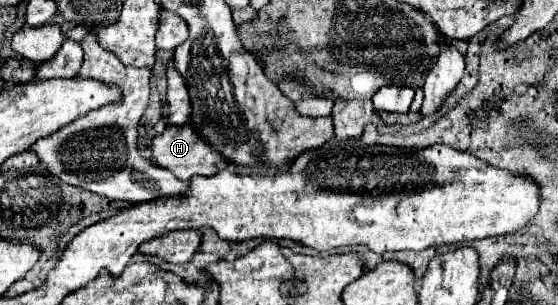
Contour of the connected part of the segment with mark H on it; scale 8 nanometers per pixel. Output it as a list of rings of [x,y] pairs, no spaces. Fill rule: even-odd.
[[[182,124],[182,126],[168,126],[164,130],[164,134],[156,136],[150,144],[152,150],[152,160],[154,164],[162,164],[164,168],[172,170],[182,182],[188,182],[190,176],[212,176],[216,174],[220,168],[232,168],[228,164],[228,160],[222,160],[220,164],[216,162],[216,154],[210,150],[210,144],[198,134],[198,130],[192,124]]]

